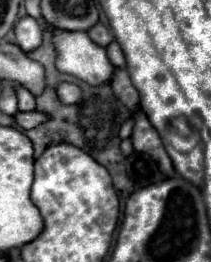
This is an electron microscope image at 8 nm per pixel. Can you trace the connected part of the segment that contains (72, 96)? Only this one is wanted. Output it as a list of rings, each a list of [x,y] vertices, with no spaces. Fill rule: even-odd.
[[[60,82],[54,90],[56,90],[56,96],[62,104],[74,104],[82,96],[80,88],[76,84],[70,84],[70,82]]]

